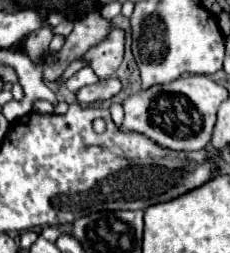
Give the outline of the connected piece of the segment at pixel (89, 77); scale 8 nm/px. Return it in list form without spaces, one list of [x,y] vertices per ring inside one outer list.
[[[83,67],[83,69],[79,69],[79,71],[65,83],[65,87],[75,93],[75,91],[79,91],[81,87],[91,85],[91,83],[95,83],[95,81],[97,81],[97,75],[95,75],[89,67]]]

